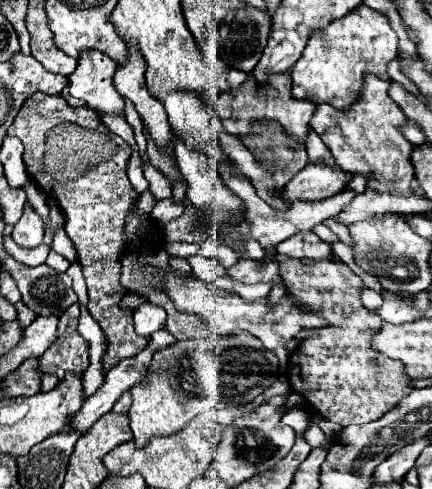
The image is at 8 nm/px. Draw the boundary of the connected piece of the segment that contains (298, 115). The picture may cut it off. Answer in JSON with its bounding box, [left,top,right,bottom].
[216,73,316,141]

